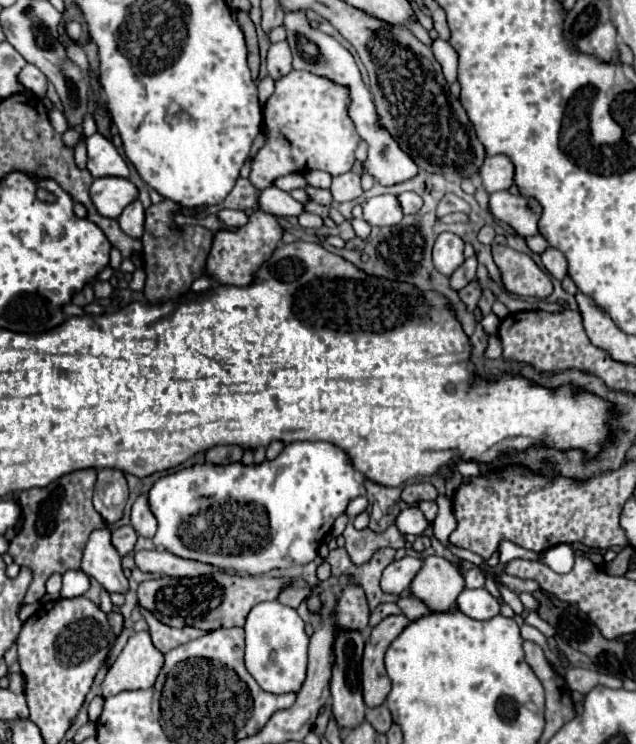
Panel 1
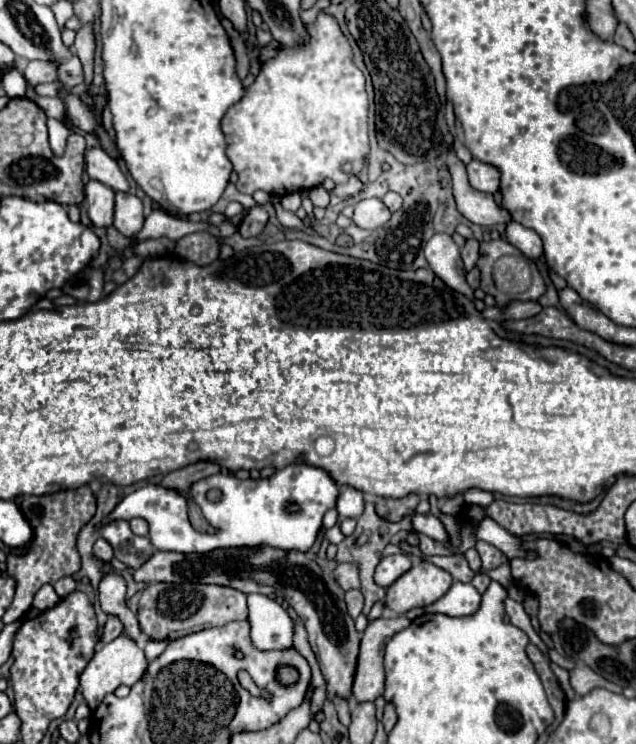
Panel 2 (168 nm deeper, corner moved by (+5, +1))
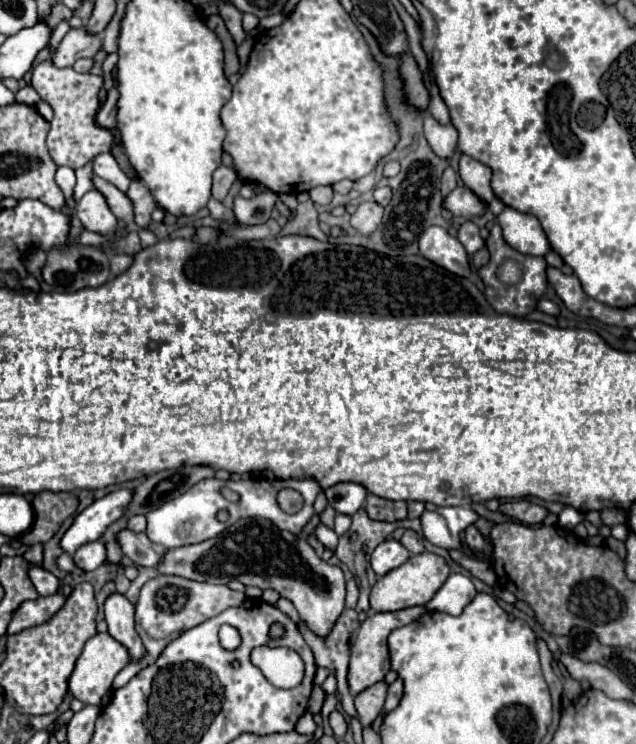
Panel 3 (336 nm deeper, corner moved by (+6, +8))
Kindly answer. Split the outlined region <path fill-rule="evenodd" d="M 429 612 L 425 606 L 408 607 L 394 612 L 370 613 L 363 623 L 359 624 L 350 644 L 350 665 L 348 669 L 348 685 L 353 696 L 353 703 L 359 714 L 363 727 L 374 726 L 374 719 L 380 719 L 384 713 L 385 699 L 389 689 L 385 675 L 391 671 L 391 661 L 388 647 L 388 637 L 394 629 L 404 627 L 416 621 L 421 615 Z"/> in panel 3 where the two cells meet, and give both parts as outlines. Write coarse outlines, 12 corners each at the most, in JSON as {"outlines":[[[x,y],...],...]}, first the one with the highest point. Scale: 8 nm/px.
{"outlines":[[[425,606],[370,613],[350,644],[353,698],[391,671],[388,637]],[[374,683],[353,698],[360,724],[382,717],[389,683]]]}

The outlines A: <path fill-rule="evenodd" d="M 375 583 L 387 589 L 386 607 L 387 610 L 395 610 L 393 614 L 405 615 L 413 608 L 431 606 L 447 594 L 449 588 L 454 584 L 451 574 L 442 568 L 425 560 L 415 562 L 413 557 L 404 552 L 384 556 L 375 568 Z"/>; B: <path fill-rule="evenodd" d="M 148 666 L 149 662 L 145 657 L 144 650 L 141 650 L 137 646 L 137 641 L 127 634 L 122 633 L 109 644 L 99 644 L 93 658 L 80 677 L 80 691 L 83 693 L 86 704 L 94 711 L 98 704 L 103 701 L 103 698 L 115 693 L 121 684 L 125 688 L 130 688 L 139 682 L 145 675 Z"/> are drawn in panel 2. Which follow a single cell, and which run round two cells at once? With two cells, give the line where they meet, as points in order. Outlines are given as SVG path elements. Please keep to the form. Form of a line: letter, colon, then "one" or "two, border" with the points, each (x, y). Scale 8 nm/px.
A: two, border (415, 562), (401, 575), (387, 589)
B: one

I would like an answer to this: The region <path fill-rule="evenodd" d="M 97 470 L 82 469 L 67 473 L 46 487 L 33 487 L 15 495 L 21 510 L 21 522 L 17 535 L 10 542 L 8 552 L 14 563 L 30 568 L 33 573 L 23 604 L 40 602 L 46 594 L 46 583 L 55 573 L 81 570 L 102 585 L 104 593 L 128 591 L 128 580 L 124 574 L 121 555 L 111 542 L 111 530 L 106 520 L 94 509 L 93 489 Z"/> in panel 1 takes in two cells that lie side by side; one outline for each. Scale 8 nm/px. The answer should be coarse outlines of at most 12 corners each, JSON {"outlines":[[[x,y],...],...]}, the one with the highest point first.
{"outlines":[[[97,470],[15,495],[8,552],[33,573],[23,604],[55,573],[81,570],[107,527],[94,509]],[[108,527],[91,533],[81,571],[104,593],[128,591]]]}

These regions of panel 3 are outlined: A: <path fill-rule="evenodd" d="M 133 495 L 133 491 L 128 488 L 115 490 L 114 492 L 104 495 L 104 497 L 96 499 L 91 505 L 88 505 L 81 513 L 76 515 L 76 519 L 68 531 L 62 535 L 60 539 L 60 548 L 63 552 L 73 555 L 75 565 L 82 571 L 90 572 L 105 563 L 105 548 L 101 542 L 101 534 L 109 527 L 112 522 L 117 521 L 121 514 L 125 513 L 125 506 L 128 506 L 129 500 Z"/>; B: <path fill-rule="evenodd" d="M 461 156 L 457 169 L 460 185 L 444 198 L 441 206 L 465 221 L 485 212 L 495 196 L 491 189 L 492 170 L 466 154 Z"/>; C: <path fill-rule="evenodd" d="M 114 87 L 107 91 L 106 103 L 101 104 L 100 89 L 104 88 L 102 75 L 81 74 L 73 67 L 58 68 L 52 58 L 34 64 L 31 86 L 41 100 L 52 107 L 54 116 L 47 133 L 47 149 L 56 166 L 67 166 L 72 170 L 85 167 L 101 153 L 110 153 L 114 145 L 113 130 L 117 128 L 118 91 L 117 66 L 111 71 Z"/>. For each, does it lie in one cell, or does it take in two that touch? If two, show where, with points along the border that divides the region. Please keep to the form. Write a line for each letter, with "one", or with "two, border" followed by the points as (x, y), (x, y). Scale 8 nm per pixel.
A: two, border (100, 540), (82, 544), (73, 554)
B: two, border (460, 185), (464, 185), (479, 200), (486, 204)
C: two, border (101, 104), (97, 110), (95, 121), (100, 126), (112, 130)

